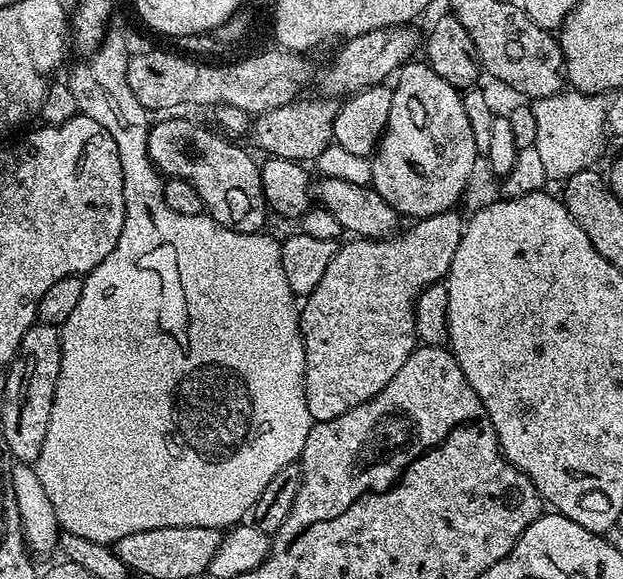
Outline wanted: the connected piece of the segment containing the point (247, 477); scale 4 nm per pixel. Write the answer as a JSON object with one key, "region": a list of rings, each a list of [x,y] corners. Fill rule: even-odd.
{"region":[[[111,33],[65,79],[69,89],[73,89],[79,114],[93,117],[97,125],[109,129],[117,145],[125,193],[125,221],[121,225],[121,237],[117,237],[117,245],[113,245],[113,253],[109,253],[101,265],[87,272],[83,279],[81,301],[73,309],[69,321],[61,324],[61,373],[57,381],[57,393],[53,397],[45,445],[41,445],[41,453],[33,466],[53,505],[60,528],[69,535],[118,537],[158,527],[230,529],[252,514],[255,502],[261,493],[265,493],[265,485],[269,485],[269,481],[273,481],[273,476],[285,469],[285,465],[298,460],[305,449],[305,437],[309,437],[313,420],[305,401],[303,384],[305,345],[299,328],[300,308],[297,306],[296,295],[289,289],[289,281],[285,281],[285,269],[281,269],[279,243],[276,240],[271,240],[264,233],[234,231],[223,227],[206,213],[186,215],[169,209],[163,192],[164,176],[149,157],[149,133],[153,119],[141,101],[133,97],[133,89],[129,89],[128,58],[126,41]]]}

